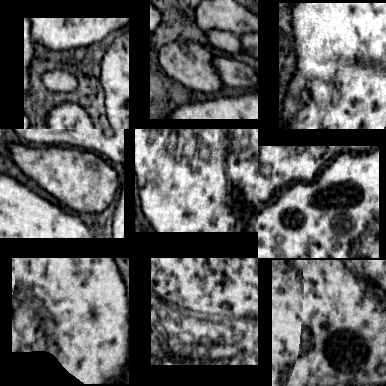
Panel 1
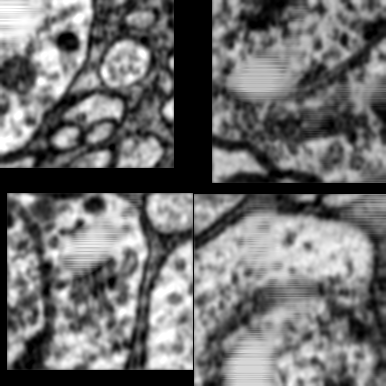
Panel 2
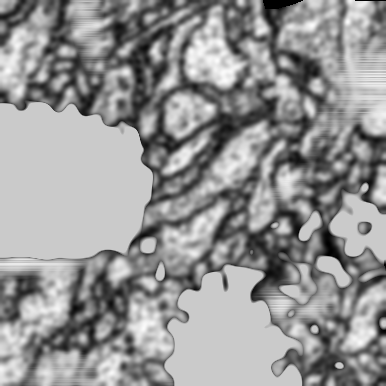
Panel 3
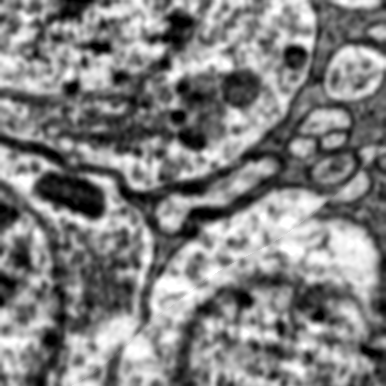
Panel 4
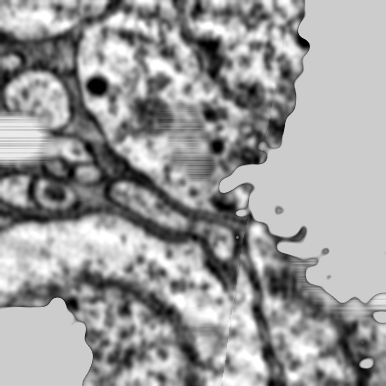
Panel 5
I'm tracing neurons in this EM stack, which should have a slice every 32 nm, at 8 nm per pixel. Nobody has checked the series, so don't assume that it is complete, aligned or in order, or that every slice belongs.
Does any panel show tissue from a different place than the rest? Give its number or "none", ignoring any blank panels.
3

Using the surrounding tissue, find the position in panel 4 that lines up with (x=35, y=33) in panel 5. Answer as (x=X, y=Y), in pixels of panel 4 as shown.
(x=357, y=4)

